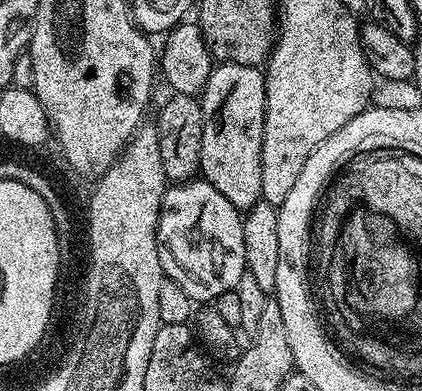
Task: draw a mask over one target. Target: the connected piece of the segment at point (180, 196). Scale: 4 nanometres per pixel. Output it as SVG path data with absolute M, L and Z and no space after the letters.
M203 177L189 179L186 183L178 183L169 186L165 190L162 201L160 202L160 220L158 221L158 229L156 230L156 244L158 245L158 257L160 264L164 270L165 276L172 279L178 285L182 285L182 289L186 289L186 293L194 301L202 301L201 304L211 304L222 293L236 290L238 281L246 273L246 241L244 240L244 220L242 218L241 208L230 205L230 201L226 201L226 197L222 197L222 193L218 193L218 189L214 189L214 185L210 185Z

